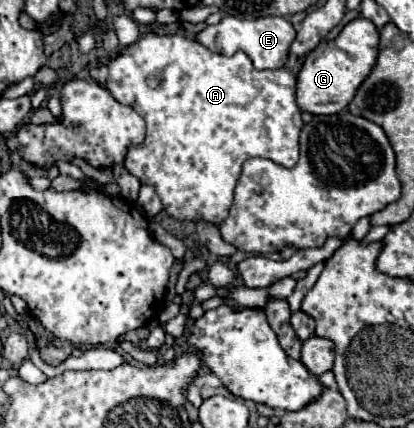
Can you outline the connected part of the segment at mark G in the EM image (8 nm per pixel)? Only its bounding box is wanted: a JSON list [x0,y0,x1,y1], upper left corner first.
[297,18,379,114]

